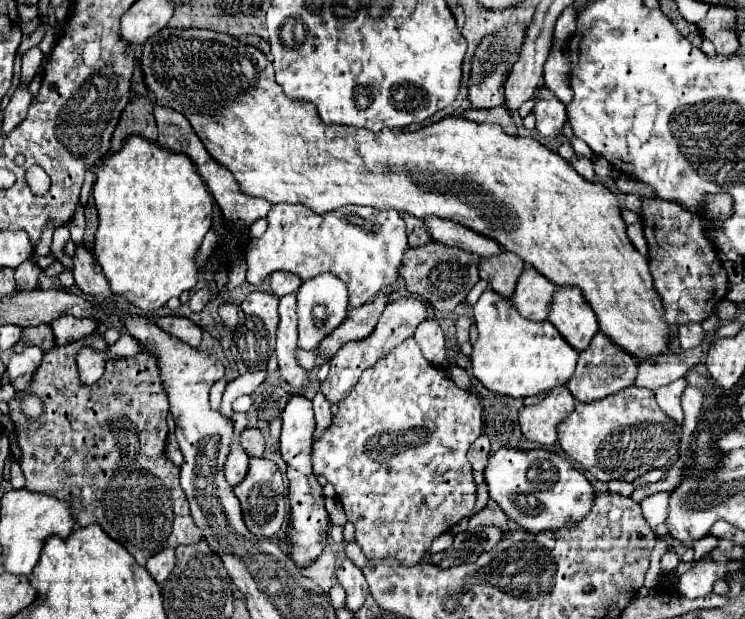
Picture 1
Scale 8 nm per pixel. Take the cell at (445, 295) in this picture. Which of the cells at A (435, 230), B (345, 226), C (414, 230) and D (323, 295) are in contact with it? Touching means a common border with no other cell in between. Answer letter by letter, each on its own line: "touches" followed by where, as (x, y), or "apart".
A: touches (459, 248)
B: touches (401, 261)
C: touches (420, 245)
D: apart

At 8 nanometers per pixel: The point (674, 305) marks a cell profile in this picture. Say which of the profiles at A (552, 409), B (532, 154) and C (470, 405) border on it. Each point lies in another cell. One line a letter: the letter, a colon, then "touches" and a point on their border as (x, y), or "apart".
A: apart
B: touches (657, 293)
C: apart

